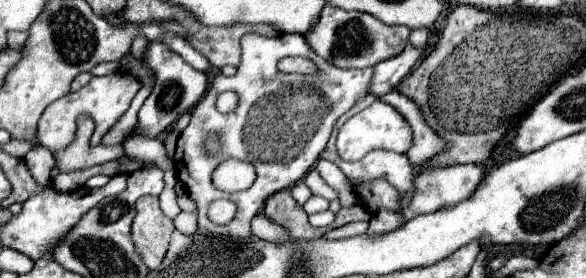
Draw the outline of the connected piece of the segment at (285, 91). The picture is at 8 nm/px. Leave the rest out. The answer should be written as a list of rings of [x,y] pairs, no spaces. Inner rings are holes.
[[[249,34],[241,38],[241,48],[243,58],[237,68],[237,74],[231,78],[219,74],[211,80],[209,92],[205,92],[205,96],[193,108],[189,126],[179,134],[177,152],[173,158],[177,180],[185,186],[187,194],[197,202],[199,228],[231,238],[249,238],[251,220],[263,208],[265,200],[271,194],[289,188],[311,170],[319,154],[325,150],[335,122],[339,120],[341,114],[345,114],[351,106],[355,106],[355,102],[361,96],[369,92],[369,78],[373,76],[373,68],[345,70],[327,64],[309,48],[309,44],[305,44],[305,38],[301,34],[279,34],[271,38]],[[285,56],[303,56],[313,60],[319,68],[319,74],[317,76],[279,74],[277,62]],[[223,90],[233,90],[239,96],[237,108],[229,114],[221,114],[215,108],[215,96]],[[253,126],[255,128],[259,126],[259,130],[255,132]],[[209,136],[219,138],[219,150],[215,154],[209,154],[209,150],[205,148],[205,140]],[[225,158],[241,158],[255,166],[257,180],[249,190],[227,194],[213,188],[211,172]],[[219,198],[227,198],[237,206],[235,218],[225,226],[213,224],[207,216],[209,204]]]

